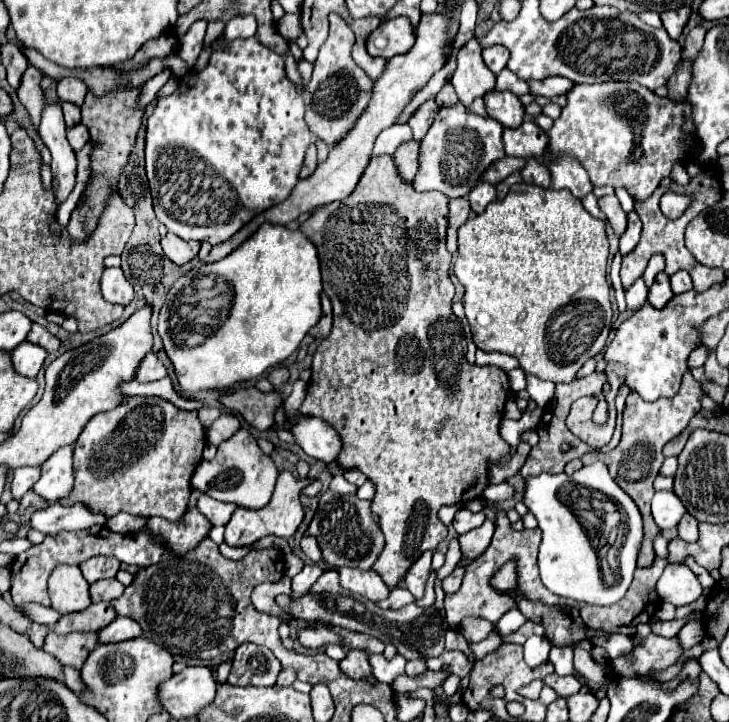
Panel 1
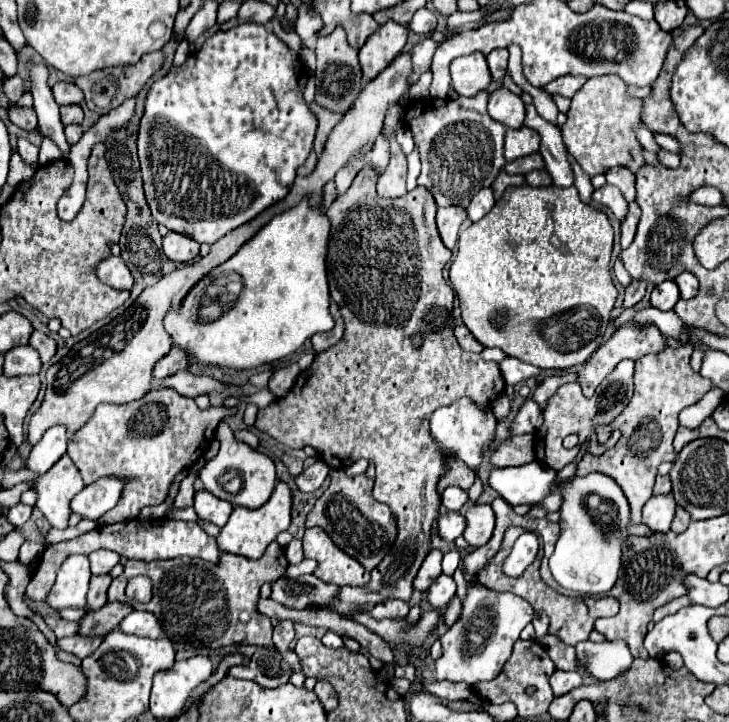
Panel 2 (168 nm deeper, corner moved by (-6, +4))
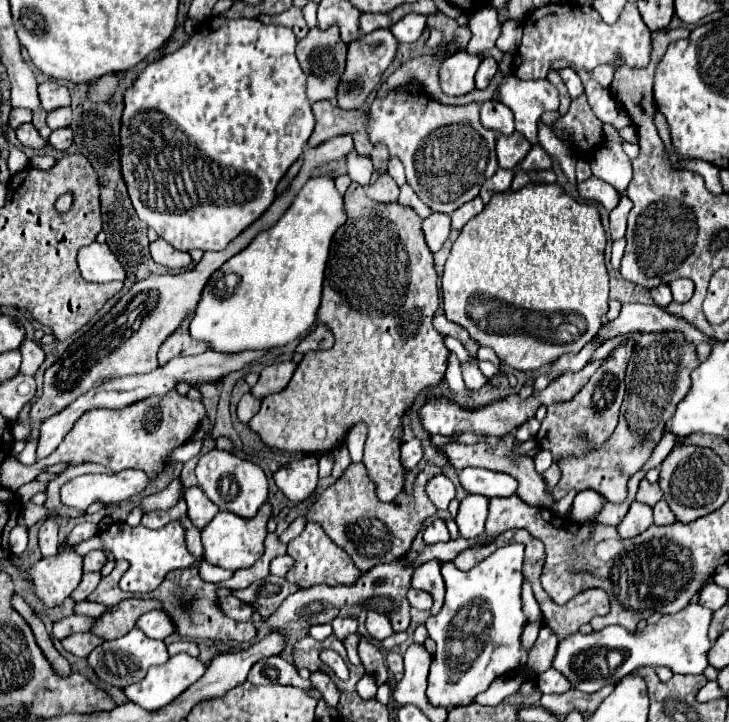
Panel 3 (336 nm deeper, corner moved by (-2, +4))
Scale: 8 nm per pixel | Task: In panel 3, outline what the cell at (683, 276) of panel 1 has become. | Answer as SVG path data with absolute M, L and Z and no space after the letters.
M686 278L672 280L670 288L672 288L672 294L674 294L674 302L688 302L694 294L694 284Z

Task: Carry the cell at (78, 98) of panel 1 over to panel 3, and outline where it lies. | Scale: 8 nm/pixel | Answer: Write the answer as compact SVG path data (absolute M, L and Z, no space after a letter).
M44 82L38 86L38 94L40 94L40 102L42 102L42 108L46 112L52 112L56 108L62 108L62 106L70 106L70 92L66 86L58 84L58 82Z

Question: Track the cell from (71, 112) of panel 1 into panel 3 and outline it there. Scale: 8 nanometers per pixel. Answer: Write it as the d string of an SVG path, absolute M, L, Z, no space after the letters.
M58 108L58 110L52 110L48 114L48 126L52 130L58 130L58 128L64 128L64 126L70 126L72 122L72 108Z

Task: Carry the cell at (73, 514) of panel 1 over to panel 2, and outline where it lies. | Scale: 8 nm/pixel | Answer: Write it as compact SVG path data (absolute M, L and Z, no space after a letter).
M104 476L102 480L96 480L94 484L84 486L72 500L72 512L82 514L82 518L98 520L108 510L112 510L124 490L124 478L110 478Z

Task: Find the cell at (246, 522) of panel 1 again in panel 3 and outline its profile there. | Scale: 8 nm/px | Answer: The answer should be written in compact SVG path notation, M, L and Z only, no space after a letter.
M266 502L254 518L242 518L232 512L218 512L218 516L206 528L202 528L202 546L204 546L206 560L210 560L210 564L228 570L240 570L252 566L264 554L264 538L268 534L266 524L270 518L272 518L270 502Z

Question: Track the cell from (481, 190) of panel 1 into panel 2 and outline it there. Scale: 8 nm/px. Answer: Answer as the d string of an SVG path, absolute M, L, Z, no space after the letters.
M482 188L468 204L466 208L466 214L472 222L478 222L482 216L486 216L494 206L494 196L492 196L492 190L490 188Z

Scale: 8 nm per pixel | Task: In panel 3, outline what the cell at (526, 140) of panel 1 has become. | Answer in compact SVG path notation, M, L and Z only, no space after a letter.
M514 132L510 136L500 136L496 142L498 166L516 168L516 164L522 162L522 156L526 156L526 152L530 152L530 148L532 148L532 144L520 132Z

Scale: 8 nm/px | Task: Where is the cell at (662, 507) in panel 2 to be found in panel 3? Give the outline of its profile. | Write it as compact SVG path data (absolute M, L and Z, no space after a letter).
M632 502L626 518L622 520L622 524L618 526L618 534L622 538L634 538L638 534L642 534L644 530L648 530L654 524L654 512L652 506L642 504L642 502Z

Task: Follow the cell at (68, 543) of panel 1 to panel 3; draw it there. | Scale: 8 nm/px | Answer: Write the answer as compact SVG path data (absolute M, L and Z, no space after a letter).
M172 520L164 528L158 528L158 530L144 528L142 524L140 526L128 526L126 522L112 522L106 530L100 530L96 536L92 536L92 538L76 544L74 550L80 556L88 554L90 550L106 550L116 560L128 560L130 568L122 576L119 586L124 592L130 592L130 594L150 594L152 590L156 590L160 586L160 582L164 580L166 572L176 570L176 568L196 566L198 572L200 572L200 576L202 576L202 580L216 582L216 584L222 582L222 580L228 580L232 576L230 570L224 570L220 566L210 564L204 556L196 558L188 550L188 546L186 546L186 530L184 530L184 526L178 520Z

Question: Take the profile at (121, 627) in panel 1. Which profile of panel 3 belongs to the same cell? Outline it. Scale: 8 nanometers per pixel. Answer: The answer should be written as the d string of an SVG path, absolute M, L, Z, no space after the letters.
M152 610L146 612L136 620L136 628L140 628L148 638L164 640L174 632L174 626L170 624L170 618L166 618L166 612L162 610Z

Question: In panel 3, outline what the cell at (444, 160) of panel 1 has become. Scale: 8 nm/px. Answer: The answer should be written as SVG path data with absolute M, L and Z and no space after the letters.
M390 90L388 96L376 98L370 106L370 140L372 144L384 142L390 156L398 156L406 168L406 180L416 192L416 196L434 212L452 214L462 204L478 196L480 186L498 170L496 164L496 134L482 128L480 104L472 102L468 106L446 106L432 100L428 94L408 94Z

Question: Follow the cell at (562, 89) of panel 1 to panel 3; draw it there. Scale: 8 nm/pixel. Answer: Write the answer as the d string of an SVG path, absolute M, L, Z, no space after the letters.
M562 68L562 70L558 70L558 74L560 74L560 78L564 80L570 98L578 98L578 96L582 94L582 90L584 90L584 84L582 84L580 76L578 76L576 72L572 72L570 68Z

